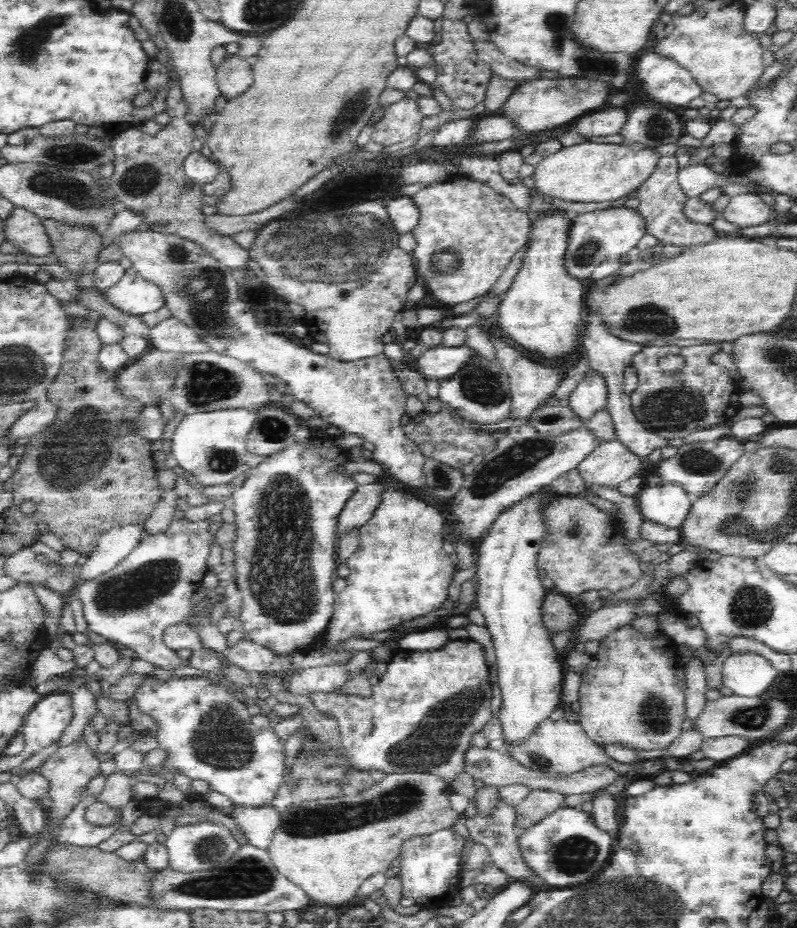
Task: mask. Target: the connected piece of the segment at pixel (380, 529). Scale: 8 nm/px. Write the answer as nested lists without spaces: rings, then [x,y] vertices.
[[[402,484],[385,485],[381,504],[372,515],[372,519],[359,530],[359,547],[346,562],[350,570],[345,578],[346,588],[335,596],[330,622],[321,636],[325,639],[322,648],[329,648],[329,652],[340,652],[338,644],[350,638],[368,640],[376,632],[390,630],[401,622],[440,609],[448,600],[448,586],[458,569],[442,549],[446,540],[443,514],[420,500],[410,488]]]

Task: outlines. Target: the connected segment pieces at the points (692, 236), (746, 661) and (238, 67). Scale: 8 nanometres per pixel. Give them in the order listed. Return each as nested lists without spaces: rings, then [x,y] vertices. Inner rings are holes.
[[[670,155],[660,157],[654,172],[636,190],[636,196],[640,200],[636,211],[644,217],[647,232],[654,235],[656,242],[662,246],[670,244],[670,246],[681,246],[687,249],[710,244],[721,234],[716,232],[712,226],[694,222],[683,213],[683,208],[689,198],[679,186],[678,175],[677,157]]]
[[[736,652],[726,658],[721,681],[736,696],[760,697],[779,672],[772,663],[753,652]]]
[[[245,54],[226,55],[226,62],[215,69],[220,93],[228,100],[245,93],[252,84],[252,65],[245,60]]]

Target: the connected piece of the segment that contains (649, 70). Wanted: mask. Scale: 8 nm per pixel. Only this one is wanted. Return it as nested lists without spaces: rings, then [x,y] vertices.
[[[648,52],[636,60],[633,72],[642,96],[648,101],[683,109],[703,91],[690,71],[670,58]]]

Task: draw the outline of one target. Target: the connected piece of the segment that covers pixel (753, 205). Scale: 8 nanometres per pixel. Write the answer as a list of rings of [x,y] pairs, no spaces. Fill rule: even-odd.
[[[743,193],[730,197],[722,216],[730,224],[736,224],[739,227],[751,227],[752,225],[761,225],[772,220],[772,210],[773,207],[766,205],[760,199],[760,195]]]

